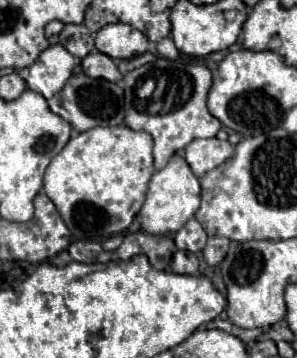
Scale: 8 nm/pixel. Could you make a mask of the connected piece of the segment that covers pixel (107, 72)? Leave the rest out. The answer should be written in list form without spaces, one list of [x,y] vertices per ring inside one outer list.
[[[91,53],[83,61],[83,73],[93,79],[107,79],[107,81],[121,81],[121,71],[117,69],[115,61],[103,53]]]

